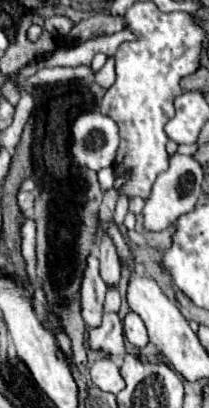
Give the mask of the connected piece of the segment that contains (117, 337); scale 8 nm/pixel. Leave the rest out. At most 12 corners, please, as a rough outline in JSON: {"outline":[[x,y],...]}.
{"outline":[[104,314],[88,330],[88,348],[104,350],[114,362],[124,358],[122,322]]}

